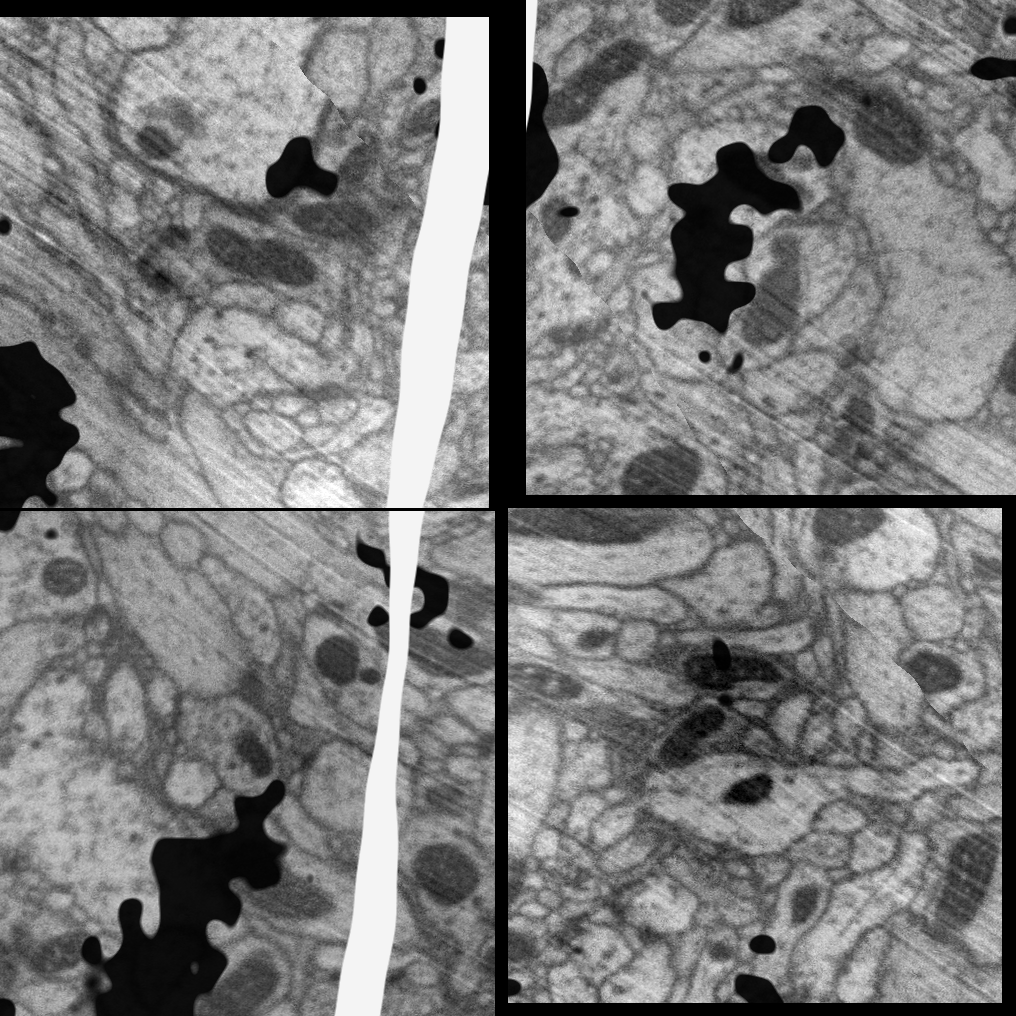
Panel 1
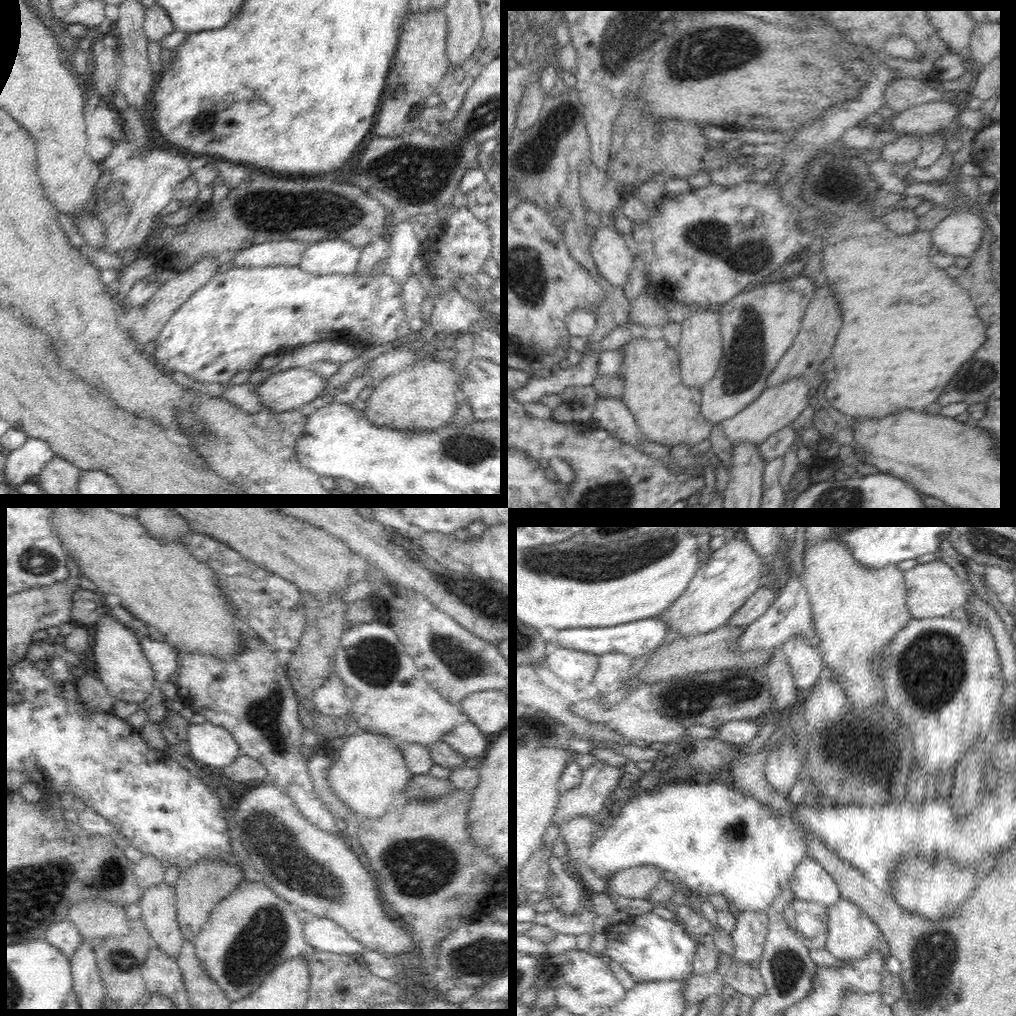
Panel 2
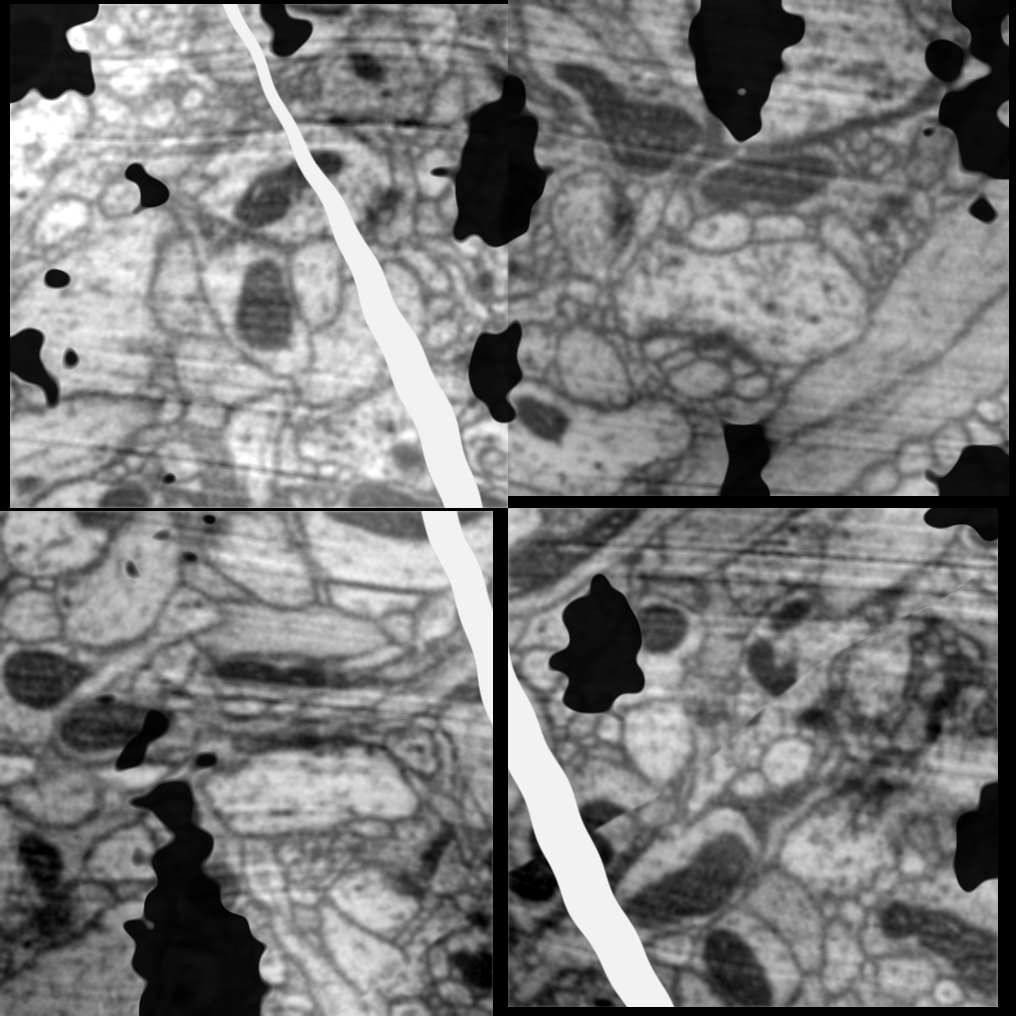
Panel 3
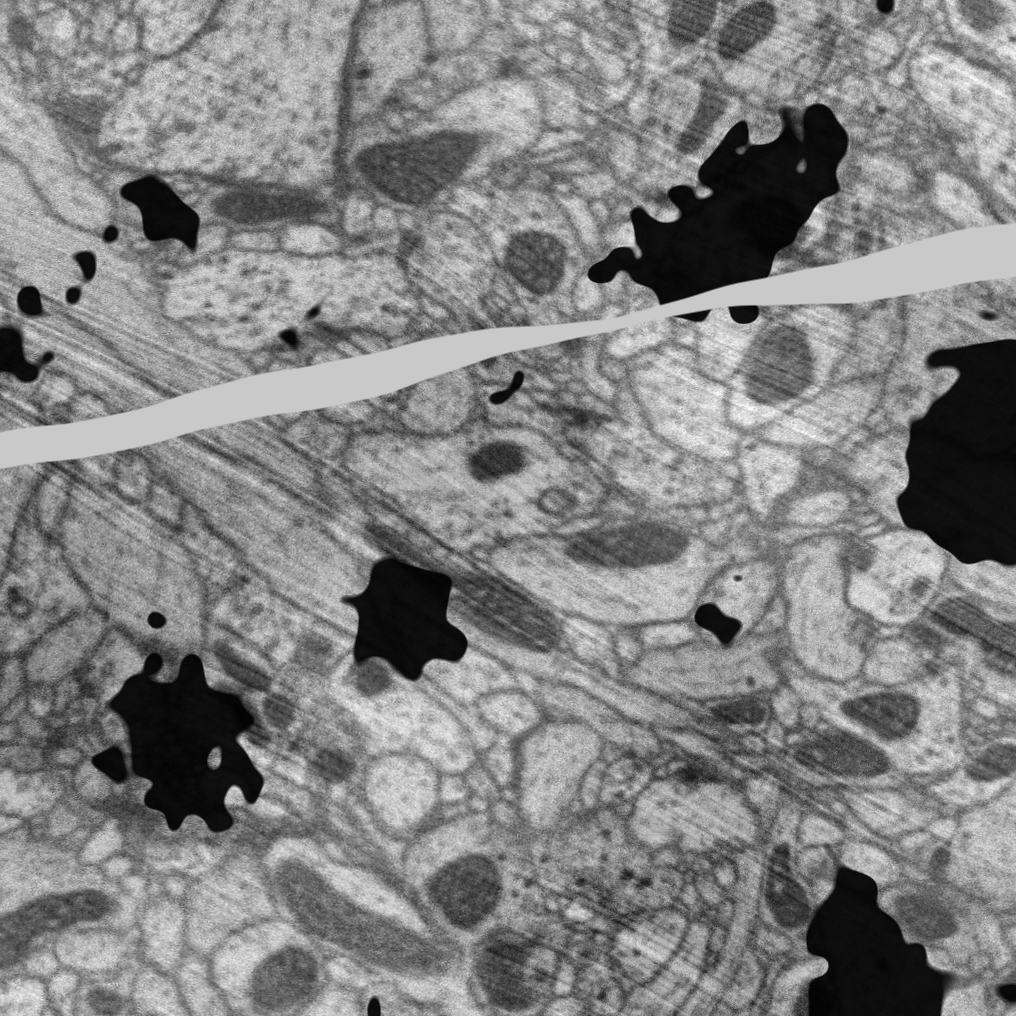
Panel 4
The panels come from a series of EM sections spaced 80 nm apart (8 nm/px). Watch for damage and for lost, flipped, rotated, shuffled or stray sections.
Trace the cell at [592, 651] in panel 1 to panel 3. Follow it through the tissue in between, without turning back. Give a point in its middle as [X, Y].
[438, 619]

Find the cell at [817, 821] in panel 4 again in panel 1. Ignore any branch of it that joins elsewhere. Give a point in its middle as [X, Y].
[840, 818]

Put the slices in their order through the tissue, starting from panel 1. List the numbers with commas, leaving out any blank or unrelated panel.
1, 2, 3, 4

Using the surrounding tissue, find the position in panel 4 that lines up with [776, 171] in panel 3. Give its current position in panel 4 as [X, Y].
[264, 201]

